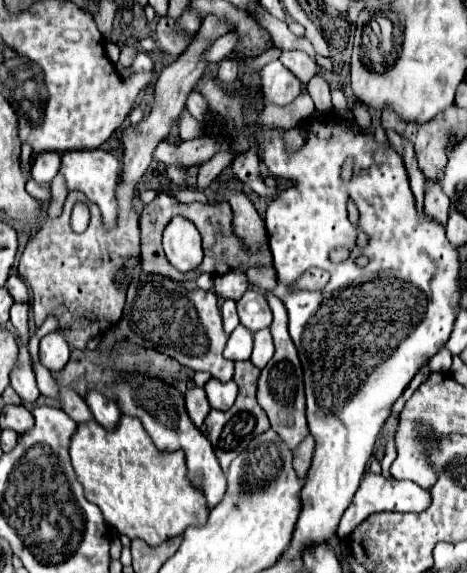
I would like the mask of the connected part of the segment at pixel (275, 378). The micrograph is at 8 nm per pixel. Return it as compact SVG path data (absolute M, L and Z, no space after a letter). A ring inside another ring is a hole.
M266 292L268 304L274 314L274 322L270 326L276 352L272 360L266 364L266 368L260 372L258 378L258 404L264 408L264 412L270 418L270 426L282 436L282 440L294 450L304 436L310 434L306 424L306 396L304 396L304 378L302 378L302 364L298 360L296 346L292 344L292 338L288 334L288 316L284 304L270 292Z

